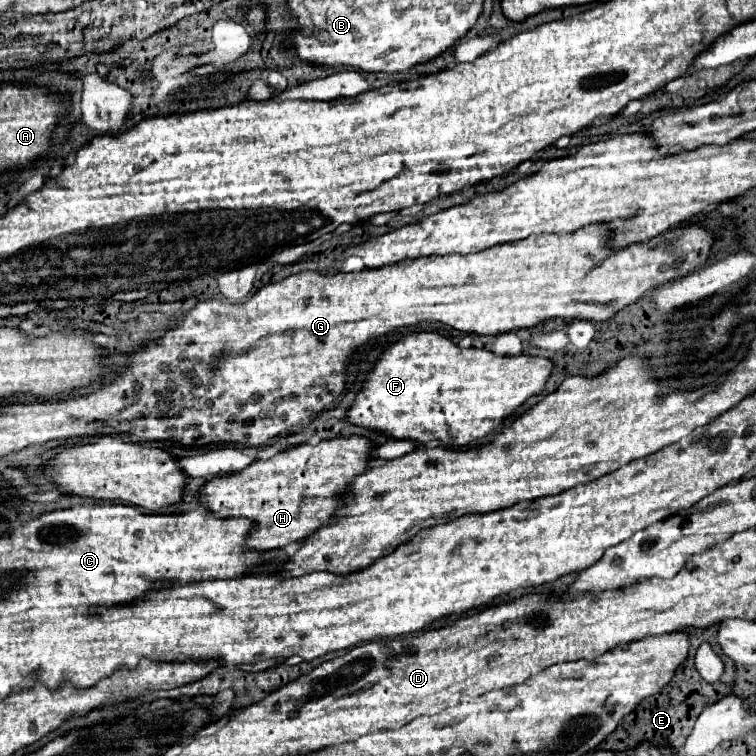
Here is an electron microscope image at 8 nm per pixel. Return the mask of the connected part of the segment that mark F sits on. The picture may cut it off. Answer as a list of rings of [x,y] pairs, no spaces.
[[[436,332],[408,334],[378,358],[348,412],[348,420],[370,430],[380,430],[392,438],[416,440],[422,446],[466,446],[504,428],[516,408],[544,390],[552,370],[554,360],[550,358],[526,354],[498,356],[486,348],[460,348]]]

